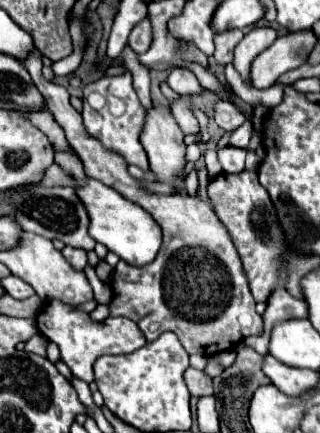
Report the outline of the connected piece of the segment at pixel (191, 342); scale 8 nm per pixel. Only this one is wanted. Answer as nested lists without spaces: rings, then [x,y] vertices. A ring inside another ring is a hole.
[[[32,52],[26,60],[26,70],[32,76],[32,82],[44,96],[48,110],[56,122],[66,132],[68,144],[74,148],[78,158],[84,164],[88,178],[100,180],[106,186],[118,190],[122,196],[144,208],[156,224],[162,228],[162,248],[154,262],[148,266],[128,266],[120,260],[112,276],[112,316],[126,316],[134,320],[148,340],[156,340],[162,332],[170,330],[178,336],[188,354],[214,356],[242,342],[246,336],[262,332],[262,316],[256,314],[254,298],[248,290],[246,276],[242,272],[242,262],[236,254],[236,248],[220,226],[214,210],[192,196],[160,196],[148,192],[136,178],[126,170],[124,158],[114,150],[108,150],[100,140],[92,138],[82,124],[80,112],[70,106],[70,94],[66,88],[56,86],[42,76],[42,62]],[[152,324],[160,324],[152,330]]]

